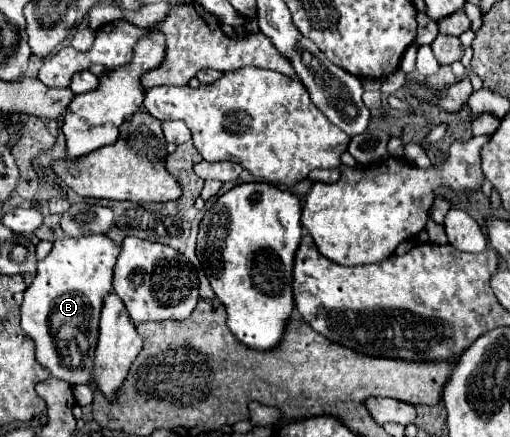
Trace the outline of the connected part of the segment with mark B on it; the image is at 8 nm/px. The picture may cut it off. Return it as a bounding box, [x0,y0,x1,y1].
[21,235,121,385]

